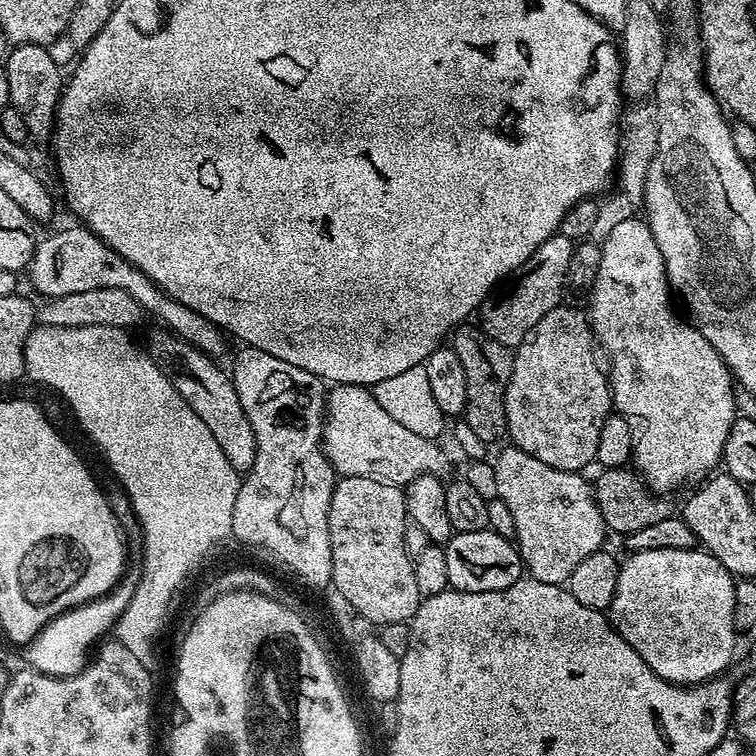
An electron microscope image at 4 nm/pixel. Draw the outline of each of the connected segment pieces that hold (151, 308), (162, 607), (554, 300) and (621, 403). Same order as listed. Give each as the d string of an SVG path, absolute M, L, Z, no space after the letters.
M83 226L68 228L65 232L56 232L39 241L32 255L32 261L28 263L26 276L32 279L32 284L41 292L44 298L51 298L66 294L81 293L84 290L101 289L102 287L117 287L118 290L126 290L137 302L144 307L149 317L161 320L167 331L177 335L182 340L187 340L199 352L205 352L207 356L219 357L219 352L224 348L226 333L221 325L216 324L210 318L202 318L202 314L195 312L193 308L182 306L170 294L160 289L159 284L152 281L151 276L142 274L138 266L126 262L122 254L112 249L111 244L102 242L93 232Z
M108 325L56 326L33 328L24 343L24 371L27 379L48 380L48 384L64 396L80 424L96 436L96 444L104 451L114 475L120 479L128 496L136 500L132 508L140 519L144 531L144 565L140 571L138 590L130 598L130 606L122 610L118 628L136 628L136 616L144 608L156 608L162 619L170 616L168 603L176 596L176 587L183 582L192 564L200 560L216 544L216 540L229 539L232 531L234 502L238 498L241 473L226 462L222 446L210 434L210 426L190 410L190 406L174 390L172 377L147 351L144 352L122 328Z
M557 234L546 238L534 254L517 270L512 273L507 280L503 281L495 290L489 292L484 303L478 309L479 327L484 329L484 333L494 342L498 342L506 349L514 350L562 302L560 295L565 295L566 269L570 266L570 254L574 247L574 240L565 234Z
M633 215L613 224L607 236L603 237L600 253L602 262L590 293L590 323L595 343L608 351L606 375L612 385L612 407L626 417L632 427L635 471L643 476L645 484L653 492L661 494L672 494L683 484L699 485L717 471L730 426L738 419L737 389L732 374L718 350L706 342L695 326L676 313L664 259L658 250L658 242L654 242L647 219Z

